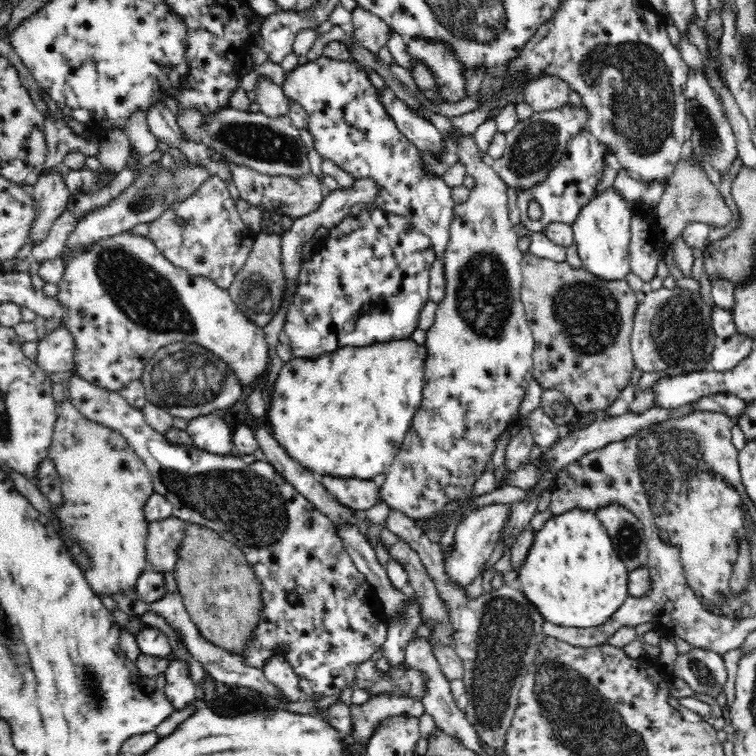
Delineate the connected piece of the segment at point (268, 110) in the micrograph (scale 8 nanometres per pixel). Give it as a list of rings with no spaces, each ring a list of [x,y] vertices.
[[[260,77],[256,84],[255,102],[260,104],[260,112],[268,118],[278,118],[288,114],[289,99],[282,88],[266,77]]]

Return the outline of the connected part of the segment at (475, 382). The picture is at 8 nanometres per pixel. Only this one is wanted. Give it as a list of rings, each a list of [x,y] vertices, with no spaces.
[[[406,88],[399,89],[398,92],[395,93],[395,96],[410,106],[418,116],[424,117],[424,119],[432,123],[444,136],[450,137],[450,139],[454,141],[454,145],[458,147],[458,150],[456,150],[458,162],[466,166],[467,174],[474,176],[476,182],[466,202],[454,206],[454,218],[452,218],[452,222],[450,222],[449,226],[448,244],[446,244],[446,250],[444,250],[444,254],[442,254],[446,281],[445,296],[444,299],[438,303],[432,327],[426,331],[427,337],[424,345],[426,349],[428,349],[428,358],[426,358],[424,364],[423,397],[417,412],[414,414],[410,429],[398,448],[396,458],[390,463],[390,466],[387,467],[379,479],[381,498],[383,502],[387,504],[387,508],[403,512],[407,517],[413,520],[424,520],[432,519],[436,514],[442,512],[449,502],[454,501],[456,506],[461,506],[464,503],[464,500],[472,494],[474,482],[482,476],[486,464],[493,459],[493,454],[496,450],[496,441],[502,438],[502,436],[508,433],[514,426],[518,425],[517,419],[518,416],[520,416],[521,404],[525,397],[526,387],[532,378],[535,342],[532,329],[530,329],[530,322],[528,317],[526,317],[526,310],[521,300],[523,252],[517,245],[519,236],[517,235],[516,225],[514,225],[508,217],[507,184],[499,177],[499,174],[492,168],[489,161],[484,159],[482,161],[482,156],[480,156],[481,150],[473,137],[474,133],[461,134],[461,130],[454,128],[453,118],[442,116],[442,114],[434,114],[432,110],[426,110],[426,108],[420,108],[420,100],[414,96],[413,92],[410,92],[410,90]]]

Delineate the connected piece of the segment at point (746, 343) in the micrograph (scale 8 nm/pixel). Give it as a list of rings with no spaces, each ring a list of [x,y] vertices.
[[[740,334],[718,341],[713,349],[708,367],[716,372],[733,370],[738,363],[750,355],[754,348],[755,340]]]

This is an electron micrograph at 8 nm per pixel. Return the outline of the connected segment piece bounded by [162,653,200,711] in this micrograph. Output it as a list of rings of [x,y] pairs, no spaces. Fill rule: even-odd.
[[[169,655],[170,665],[163,672],[166,677],[166,683],[162,689],[175,710],[182,710],[186,704],[190,704],[199,697],[200,688],[192,682],[190,672],[188,672],[188,664],[184,660],[178,660]]]

